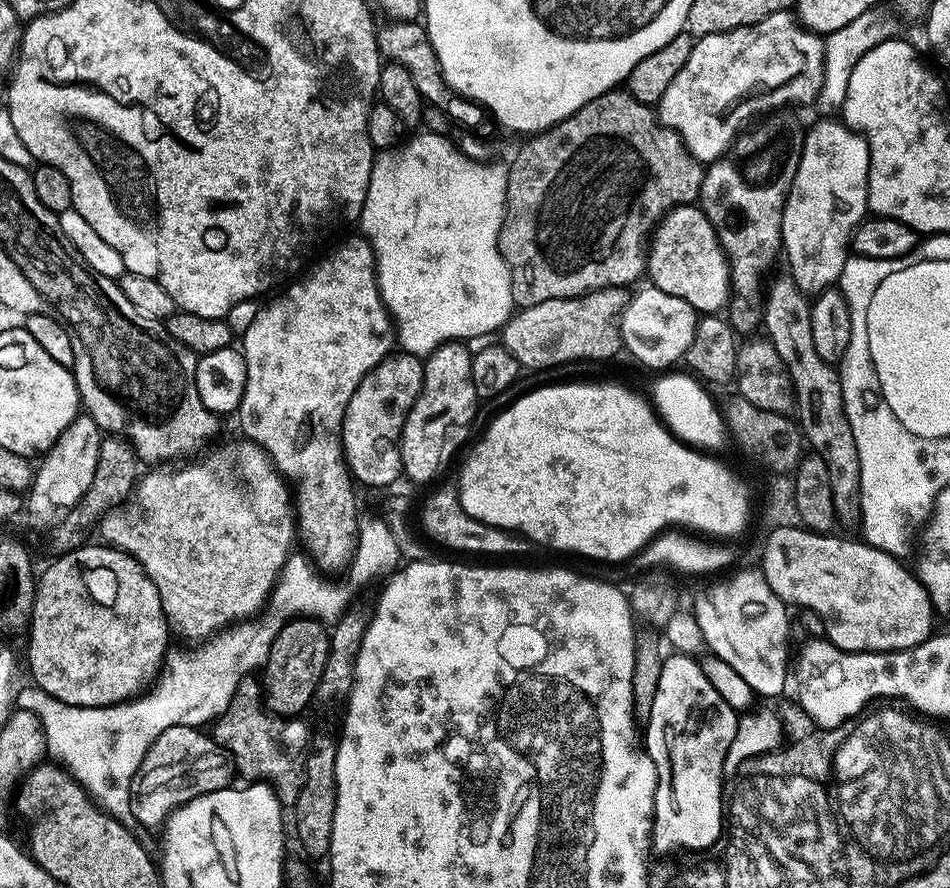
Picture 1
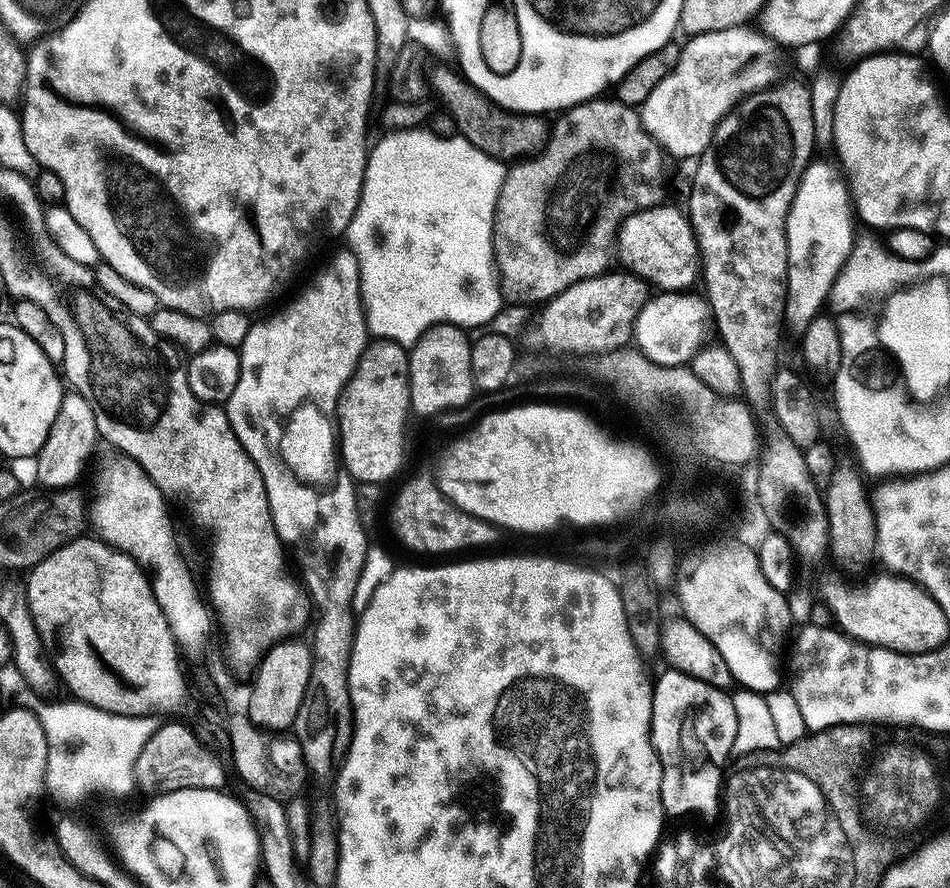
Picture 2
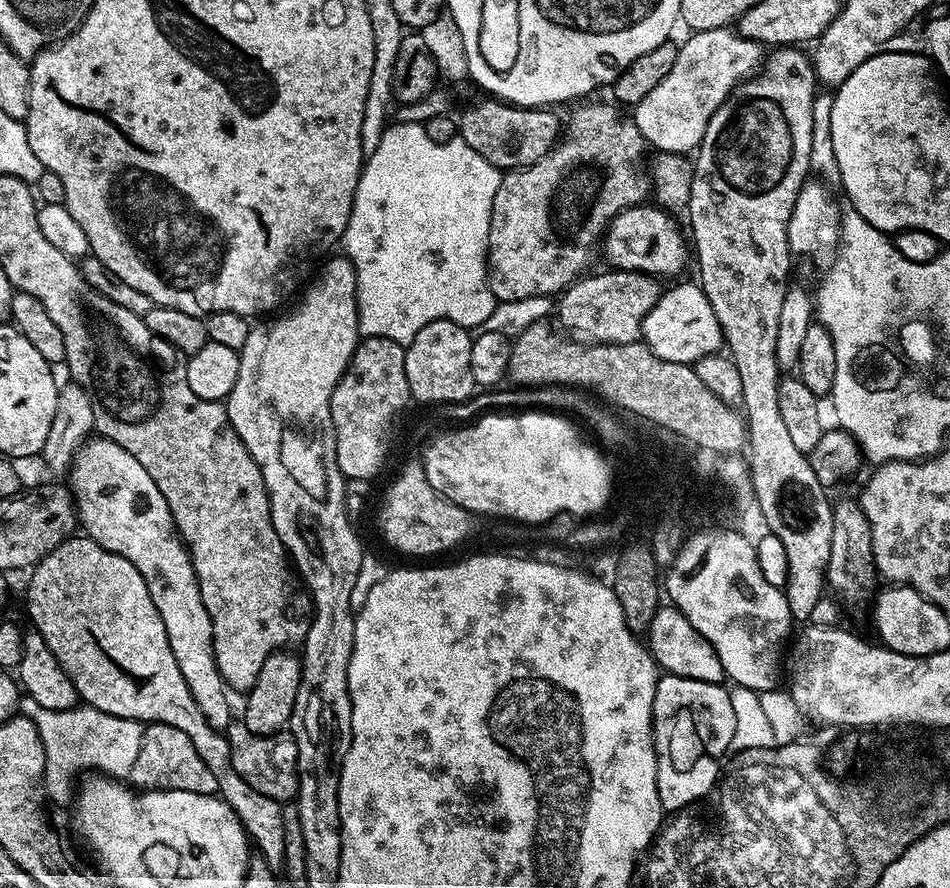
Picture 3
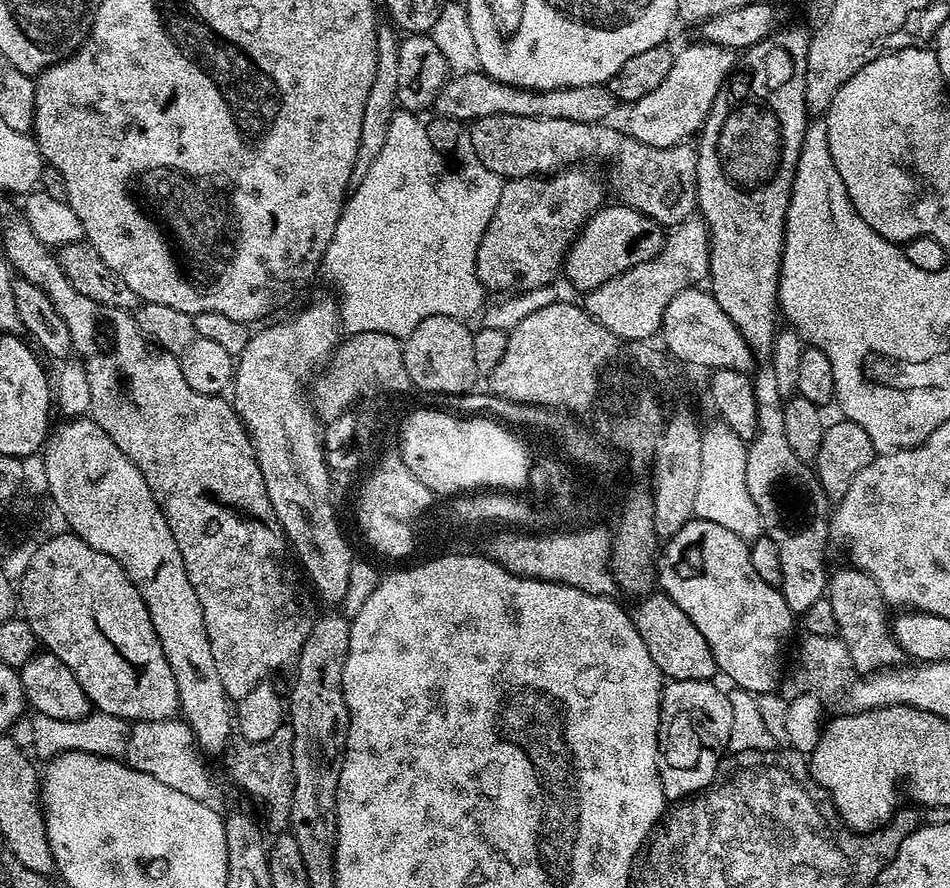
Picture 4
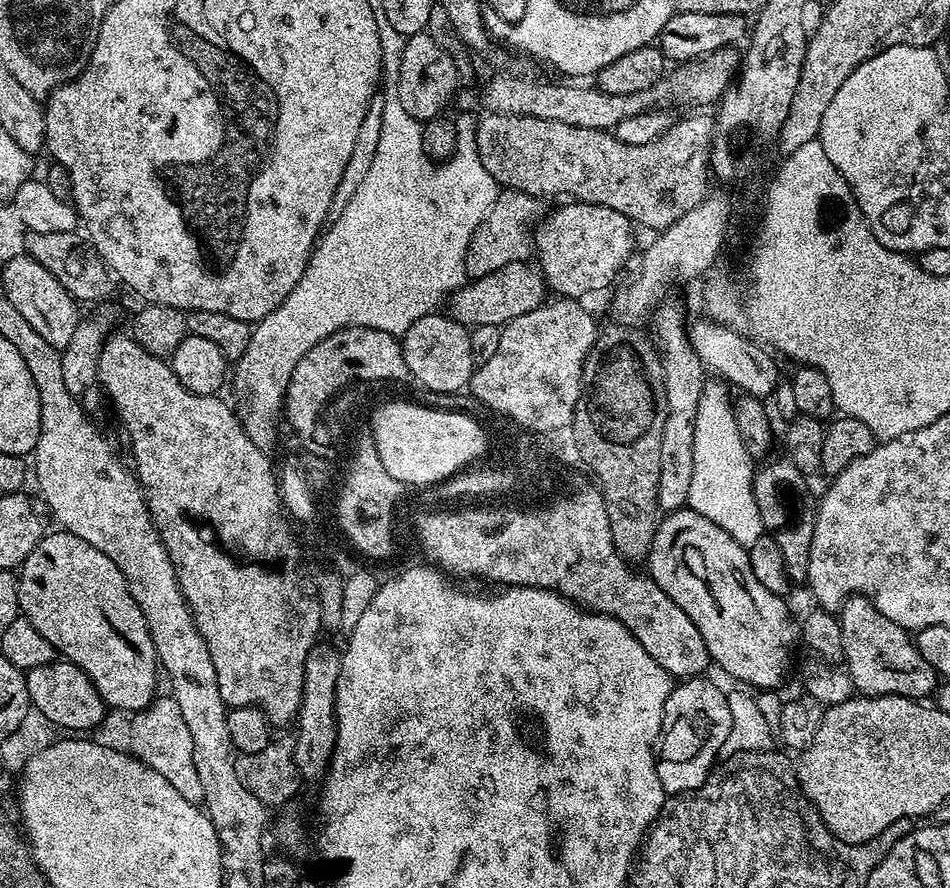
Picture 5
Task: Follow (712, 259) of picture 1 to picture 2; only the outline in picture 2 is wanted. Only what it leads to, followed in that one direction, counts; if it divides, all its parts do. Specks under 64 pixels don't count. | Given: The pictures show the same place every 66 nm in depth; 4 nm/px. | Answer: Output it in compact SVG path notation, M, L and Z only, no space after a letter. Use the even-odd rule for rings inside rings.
M671 203L659 204L657 208L644 208L635 212L620 228L619 247L624 252L623 264L641 280L647 280L660 292L682 292L695 289L702 276L700 243L692 221L683 211L671 208Z

